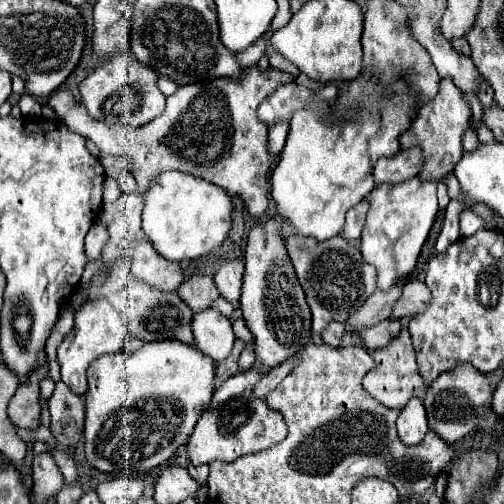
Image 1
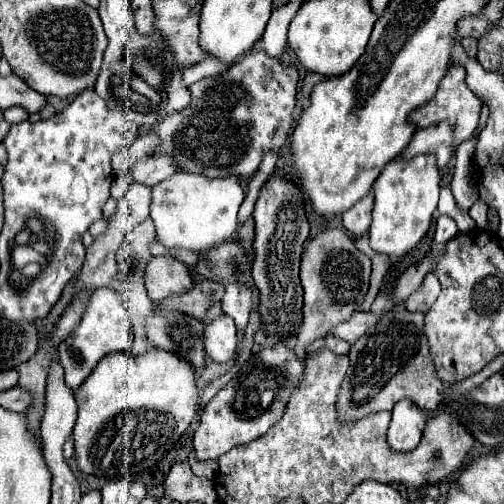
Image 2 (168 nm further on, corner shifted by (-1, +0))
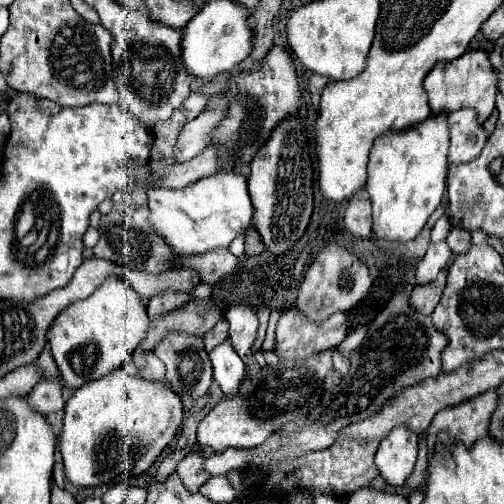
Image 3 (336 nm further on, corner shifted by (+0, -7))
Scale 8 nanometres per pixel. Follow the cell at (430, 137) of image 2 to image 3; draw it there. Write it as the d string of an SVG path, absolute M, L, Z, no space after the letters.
M470 108L450 112L448 130L450 130L450 150L448 150L450 166L474 160L482 152L488 138L488 134L476 122L476 112Z

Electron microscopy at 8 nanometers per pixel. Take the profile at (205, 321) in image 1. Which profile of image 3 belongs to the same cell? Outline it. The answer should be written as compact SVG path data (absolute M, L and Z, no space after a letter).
M228 340L218 344L208 356L214 366L214 380L218 382L220 390L228 396L234 396L244 378L244 368L246 368L244 362L234 352L234 348Z

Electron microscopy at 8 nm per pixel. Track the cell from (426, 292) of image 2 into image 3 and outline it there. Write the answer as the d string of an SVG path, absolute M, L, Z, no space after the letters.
M442 270L438 274L438 278L426 286L416 286L410 294L410 304L416 312L422 312L426 316L430 316L442 296L442 290L444 290L444 284L446 284L446 270Z

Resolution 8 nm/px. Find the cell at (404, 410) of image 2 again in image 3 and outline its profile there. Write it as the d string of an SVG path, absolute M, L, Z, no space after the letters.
M394 428L386 440L380 442L376 452L376 466L380 476L390 486L402 486L410 476L418 456L418 436L408 428Z

